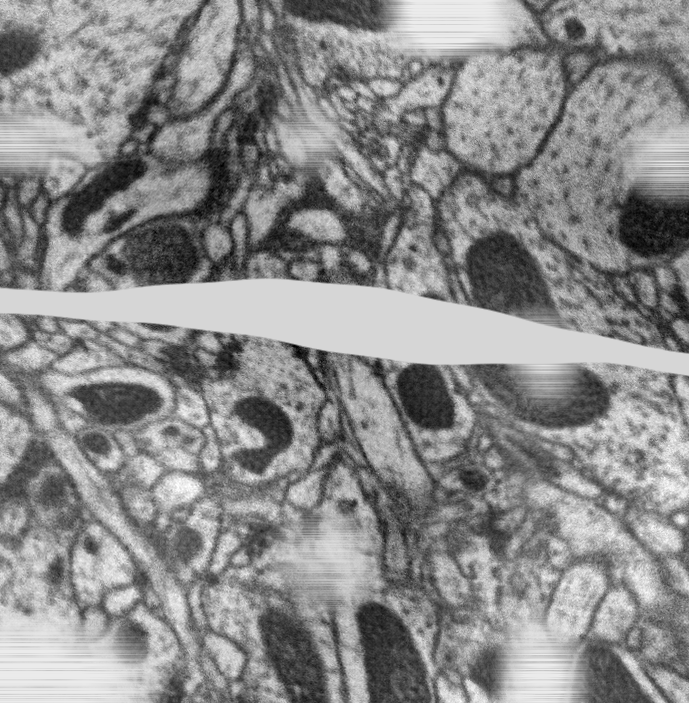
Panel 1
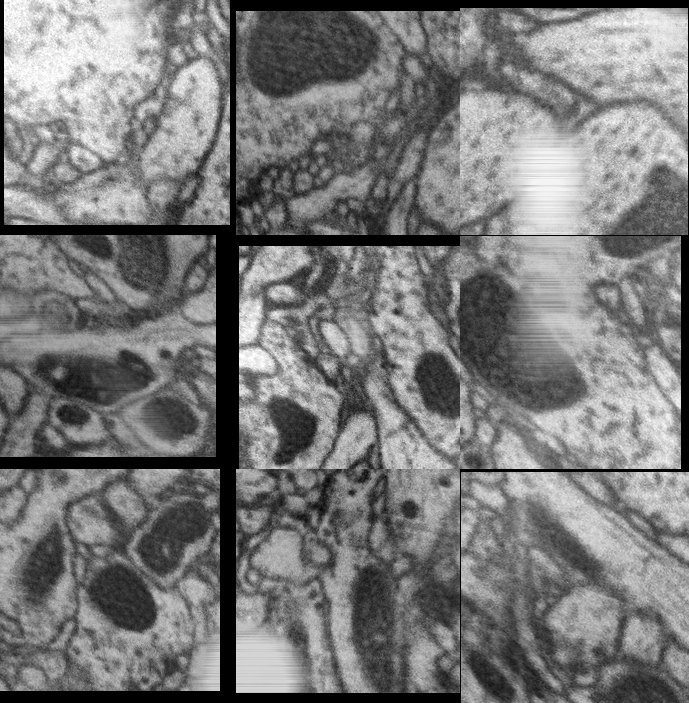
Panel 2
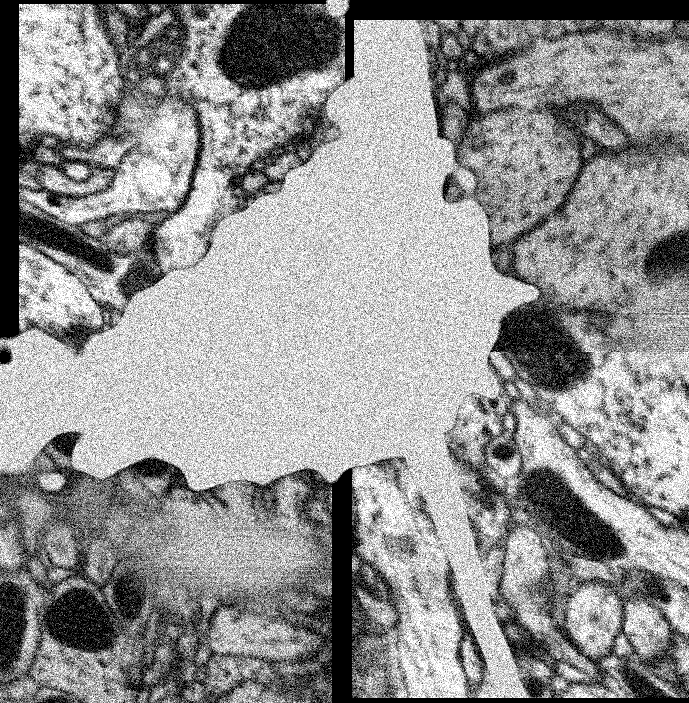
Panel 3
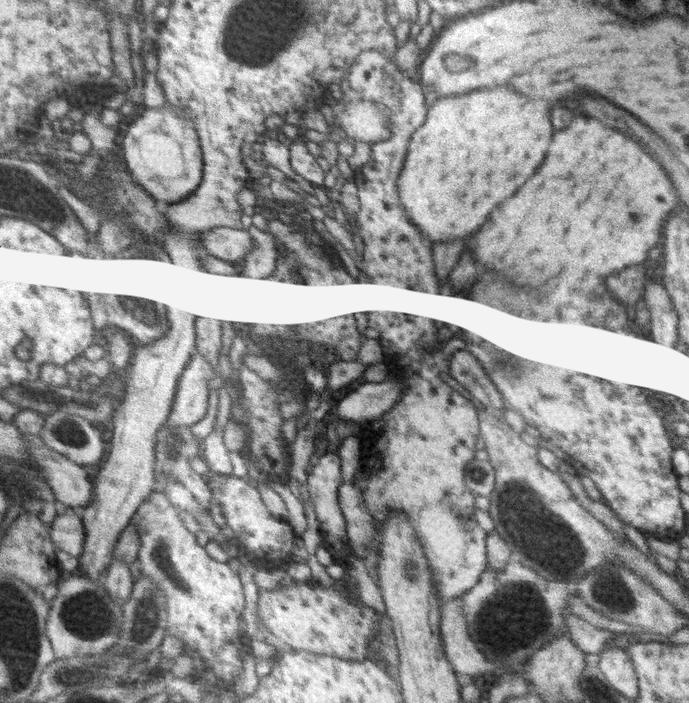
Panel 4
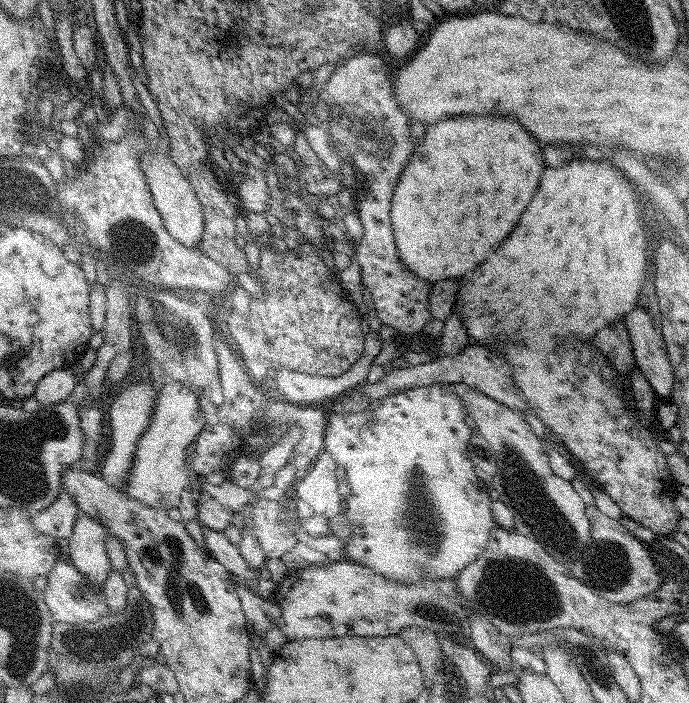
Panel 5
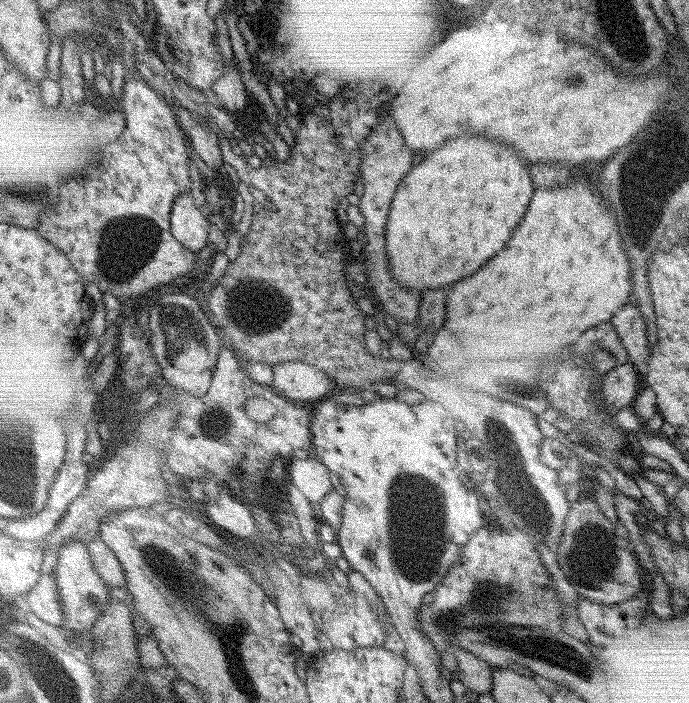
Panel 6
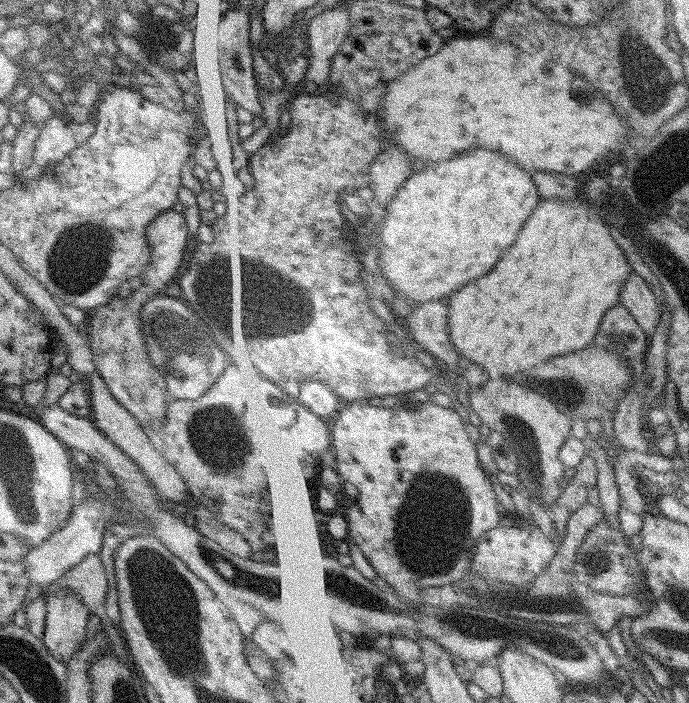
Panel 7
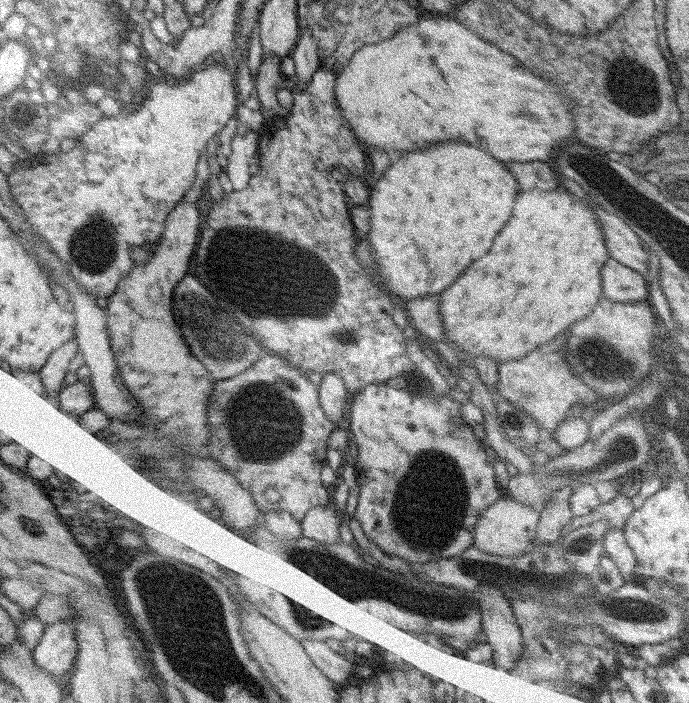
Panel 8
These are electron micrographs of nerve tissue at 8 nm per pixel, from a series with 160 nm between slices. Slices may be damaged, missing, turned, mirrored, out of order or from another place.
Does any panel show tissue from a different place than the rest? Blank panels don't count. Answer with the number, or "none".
none

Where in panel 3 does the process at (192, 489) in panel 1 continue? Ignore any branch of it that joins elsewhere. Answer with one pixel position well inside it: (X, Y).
(116, 526)

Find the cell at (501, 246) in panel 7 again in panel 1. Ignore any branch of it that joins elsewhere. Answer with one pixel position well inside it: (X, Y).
(502, 107)

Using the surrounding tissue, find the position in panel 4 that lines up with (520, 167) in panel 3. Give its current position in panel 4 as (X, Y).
(495, 132)

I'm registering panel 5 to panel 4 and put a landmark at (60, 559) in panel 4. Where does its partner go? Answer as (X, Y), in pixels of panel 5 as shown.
(60, 541)

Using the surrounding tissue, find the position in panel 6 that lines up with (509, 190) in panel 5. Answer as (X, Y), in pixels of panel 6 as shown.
(510, 191)

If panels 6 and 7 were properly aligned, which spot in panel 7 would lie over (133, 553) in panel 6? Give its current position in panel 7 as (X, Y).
(121, 558)

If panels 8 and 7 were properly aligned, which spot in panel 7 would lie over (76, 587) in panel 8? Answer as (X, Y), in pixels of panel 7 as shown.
(77, 575)

